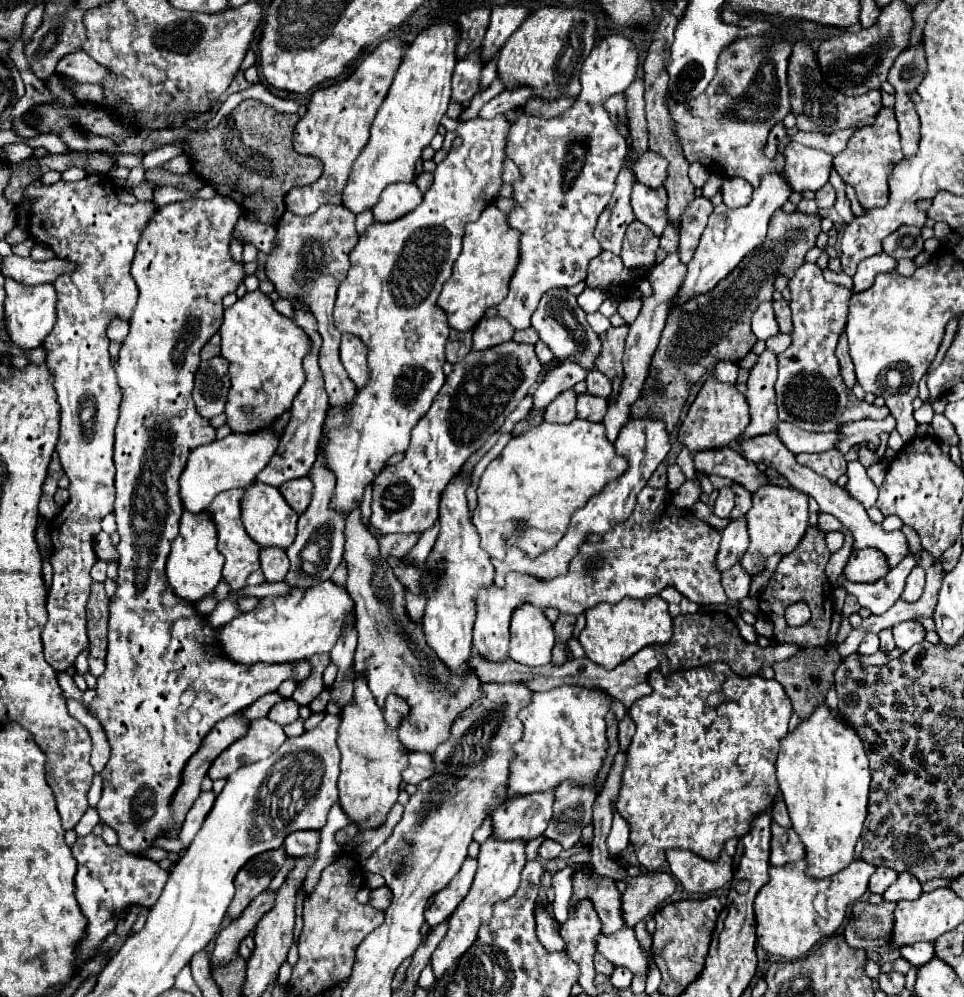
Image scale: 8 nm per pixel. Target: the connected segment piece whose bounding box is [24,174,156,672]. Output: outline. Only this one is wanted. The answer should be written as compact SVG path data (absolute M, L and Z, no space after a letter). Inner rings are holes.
M90 174L80 182L56 182L52 186L42 186L34 182L26 188L24 198L32 198L32 214L30 214L30 236L38 242L50 246L58 258L66 258L76 262L80 268L74 274L62 274L54 286L58 292L58 322L52 332L44 340L46 348L46 366L54 376L54 388L58 394L58 404L62 408L60 416L60 440L56 452L60 456L62 468L70 478L70 500L62 508L62 512L50 522L50 538L52 538L52 566L54 580L48 590L48 622L42 630L44 656L46 662L56 672L66 672L74 666L80 652L88 648L86 634L86 602L90 594L90 570L98 560L94 554L94 536L100 532L102 518L112 512L114 506L114 430L120 414L120 384L116 380L114 362L110 358L110 338L106 336L108 322L120 318L130 320L134 306L138 302L138 288L130 276L130 264L134 260L136 244L140 240L142 228L148 224L152 214L156 212L154 202L136 202L132 206L122 204L114 192L112 178L106 174Z

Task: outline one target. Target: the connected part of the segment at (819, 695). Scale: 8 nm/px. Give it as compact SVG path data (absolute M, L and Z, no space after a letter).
M828 644L828 646L820 646L820 648L800 650L796 656L774 664L776 680L784 686L788 698L792 700L794 714L798 714L802 720L812 716L816 706L820 706L826 700L826 692L834 686L834 672L840 662L842 662L842 658L836 652L834 644Z

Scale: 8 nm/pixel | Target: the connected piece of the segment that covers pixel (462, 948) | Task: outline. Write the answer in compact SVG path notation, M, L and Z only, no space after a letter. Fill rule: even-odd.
M488 838L486 842L482 842L474 884L472 884L468 896L462 900L462 904L458 904L456 912L450 916L450 930L432 954L430 962L434 968L436 980L440 980L442 974L452 972L458 958L472 946L480 924L490 920L492 906L496 902L502 902L502 900L508 900L510 896L514 896L514 892L520 884L520 872L524 868L524 862L526 862L526 840L492 840L492 838Z

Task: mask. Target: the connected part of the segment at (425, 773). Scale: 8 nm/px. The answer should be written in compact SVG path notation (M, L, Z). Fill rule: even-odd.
M410 752L410 764L404 770L406 784L418 784L432 774L432 756L426 752Z

